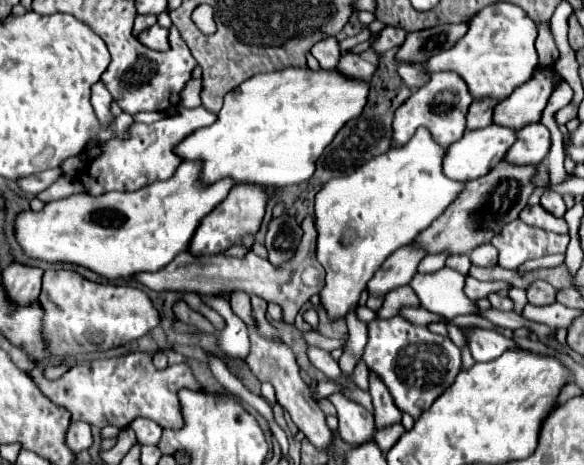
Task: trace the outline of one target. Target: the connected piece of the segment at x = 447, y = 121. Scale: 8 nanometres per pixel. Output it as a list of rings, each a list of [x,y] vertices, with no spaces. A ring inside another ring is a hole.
[[[443,71],[443,73],[433,73],[433,77],[419,87],[397,111],[395,111],[395,119],[393,119],[393,145],[391,147],[401,147],[405,145],[415,129],[425,127],[429,129],[433,141],[437,141],[437,145],[441,147],[449,147],[451,143],[455,143],[457,139],[463,137],[465,133],[465,113],[471,105],[471,95],[467,91],[465,81],[461,81],[461,77],[457,73],[451,71]]]

